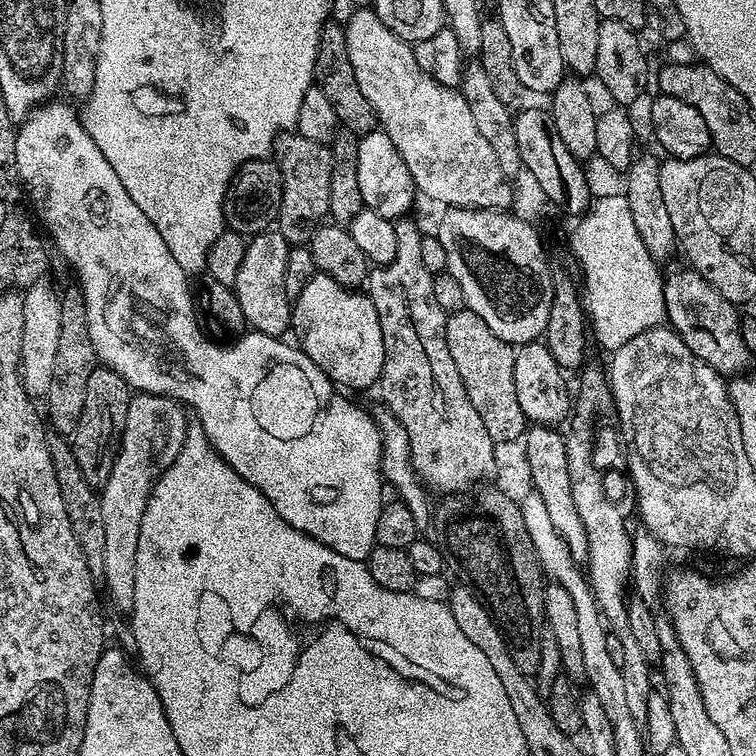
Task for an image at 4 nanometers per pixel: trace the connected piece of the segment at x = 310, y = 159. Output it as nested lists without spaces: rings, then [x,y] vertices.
[[[287,132],[277,137],[274,150],[278,155],[282,178],[282,202],[279,203],[276,228],[289,245],[302,246],[311,239],[312,233],[323,220],[329,217],[332,149],[328,144],[314,142],[300,133]]]

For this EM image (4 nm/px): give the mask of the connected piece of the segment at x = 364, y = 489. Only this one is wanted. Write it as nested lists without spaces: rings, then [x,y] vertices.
[[[57,98],[49,99],[40,105],[26,117],[19,125],[16,133],[16,172],[20,176],[20,183],[31,207],[34,209],[34,216],[42,225],[43,231],[52,235],[54,243],[60,247],[62,255],[68,259],[70,267],[76,271],[78,287],[84,295],[86,302],[87,318],[90,322],[90,336],[94,342],[97,361],[103,367],[114,370],[127,382],[129,389],[140,394],[149,396],[169,396],[172,400],[183,402],[189,409],[196,408],[198,423],[203,428],[206,438],[212,444],[214,451],[227,462],[235,472],[250,486],[257,488],[278,510],[278,514],[287,524],[294,526],[302,534],[330,546],[338,554],[346,554],[346,558],[351,560],[367,561],[372,549],[376,547],[376,531],[378,530],[378,514],[385,503],[385,485],[382,483],[380,469],[380,456],[383,453],[383,446],[380,444],[380,432],[377,425],[370,416],[366,416],[362,409],[356,404],[351,404],[344,395],[338,391],[337,385],[329,380],[326,373],[318,370],[314,362],[306,353],[300,351],[295,343],[283,344],[283,339],[276,339],[253,330],[245,331],[235,337],[231,342],[217,342],[209,338],[199,319],[194,303],[194,292],[188,289],[189,273],[178,266],[178,261],[174,259],[174,254],[170,254],[170,246],[162,242],[162,234],[158,234],[158,226],[138,210],[134,203],[134,198],[126,194],[126,186],[122,186],[122,178],[114,174],[114,166],[106,162],[106,154],[98,150],[94,138],[85,130],[81,117],[71,108],[71,103],[63,104]]]

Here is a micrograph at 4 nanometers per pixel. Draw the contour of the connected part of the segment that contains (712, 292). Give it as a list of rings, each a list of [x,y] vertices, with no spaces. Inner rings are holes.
[[[690,266],[683,267],[667,272],[664,278],[664,310],[669,327],[682,338],[692,354],[702,358],[720,375],[730,378],[745,373],[752,357],[742,338],[742,318],[737,305],[724,298]]]

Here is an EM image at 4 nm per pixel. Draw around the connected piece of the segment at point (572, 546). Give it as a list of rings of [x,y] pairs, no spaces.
[[[533,425],[525,433],[526,454],[532,480],[531,487],[544,501],[546,510],[549,511],[550,522],[566,542],[571,557],[580,564],[588,559],[588,540],[584,524],[582,524],[574,504],[569,464],[566,462],[564,436],[556,431],[558,430],[549,425]]]

